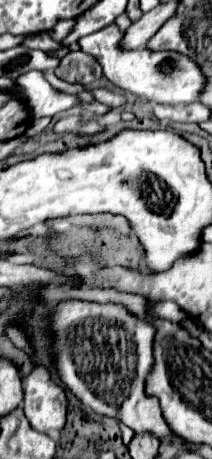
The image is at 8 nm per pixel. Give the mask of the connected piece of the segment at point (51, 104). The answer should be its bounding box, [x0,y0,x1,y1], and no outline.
[20,72,80,118]

